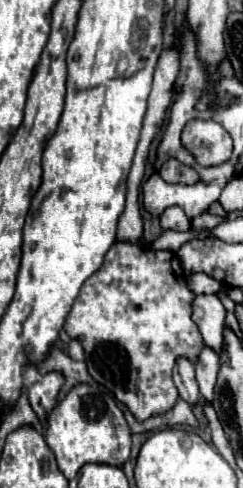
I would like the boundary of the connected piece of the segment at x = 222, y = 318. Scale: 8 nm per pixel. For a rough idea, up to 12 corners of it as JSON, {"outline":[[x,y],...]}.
{"outline":[[198,294],[192,316],[206,346],[222,348],[226,308],[216,294]]}

